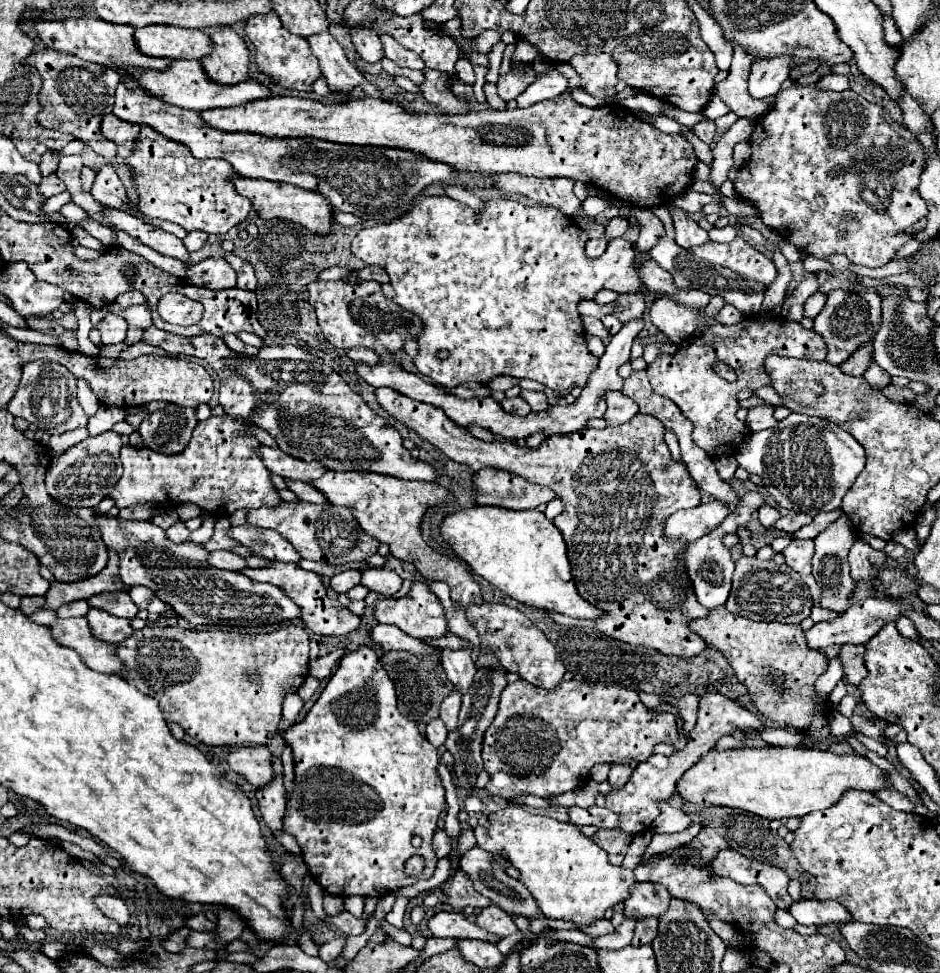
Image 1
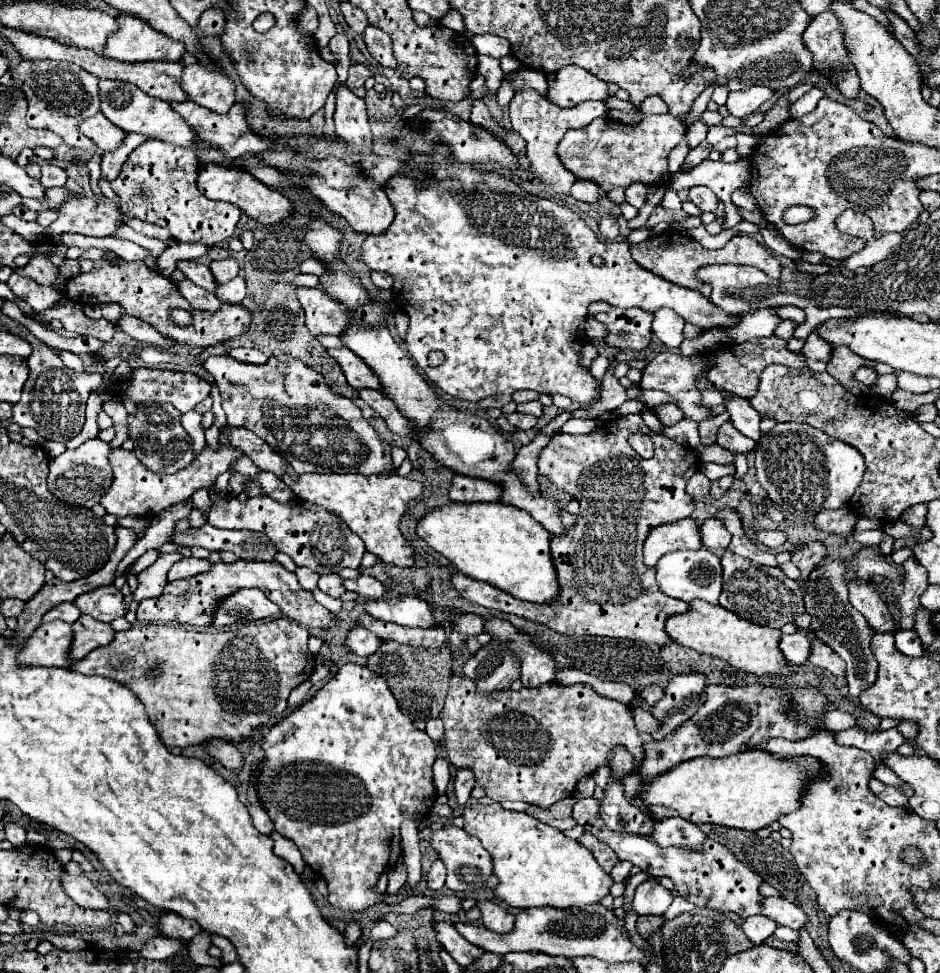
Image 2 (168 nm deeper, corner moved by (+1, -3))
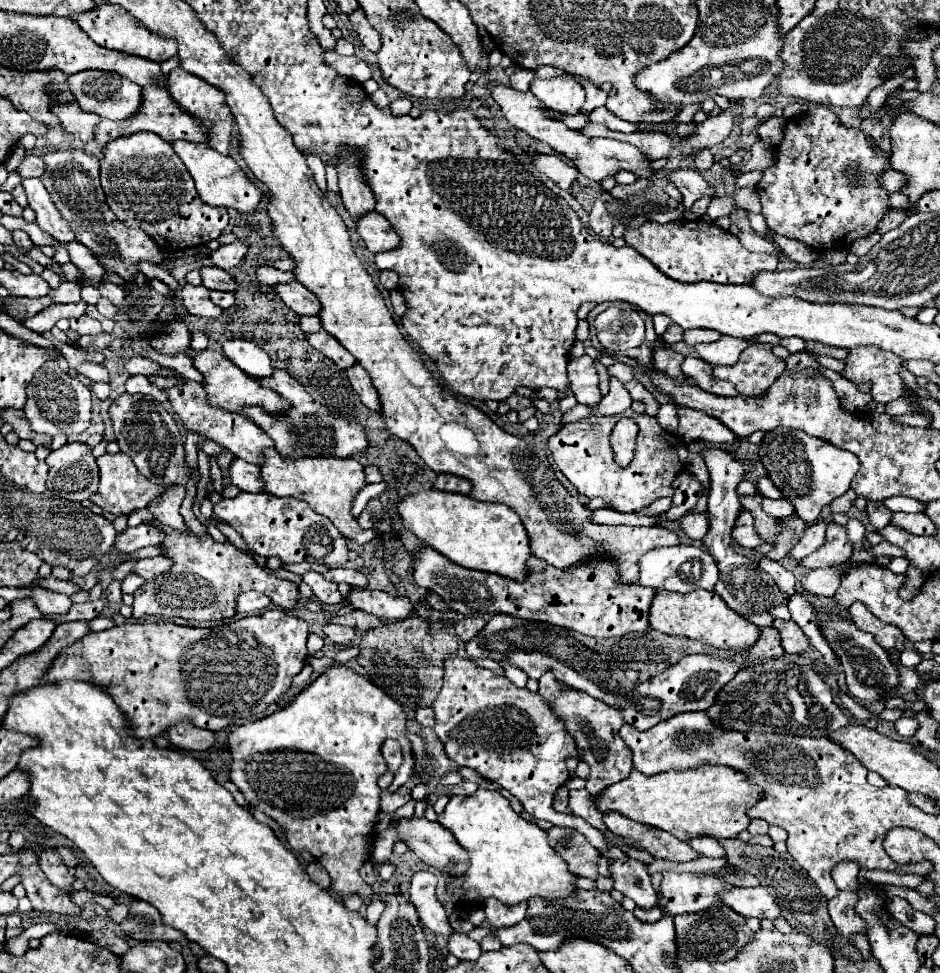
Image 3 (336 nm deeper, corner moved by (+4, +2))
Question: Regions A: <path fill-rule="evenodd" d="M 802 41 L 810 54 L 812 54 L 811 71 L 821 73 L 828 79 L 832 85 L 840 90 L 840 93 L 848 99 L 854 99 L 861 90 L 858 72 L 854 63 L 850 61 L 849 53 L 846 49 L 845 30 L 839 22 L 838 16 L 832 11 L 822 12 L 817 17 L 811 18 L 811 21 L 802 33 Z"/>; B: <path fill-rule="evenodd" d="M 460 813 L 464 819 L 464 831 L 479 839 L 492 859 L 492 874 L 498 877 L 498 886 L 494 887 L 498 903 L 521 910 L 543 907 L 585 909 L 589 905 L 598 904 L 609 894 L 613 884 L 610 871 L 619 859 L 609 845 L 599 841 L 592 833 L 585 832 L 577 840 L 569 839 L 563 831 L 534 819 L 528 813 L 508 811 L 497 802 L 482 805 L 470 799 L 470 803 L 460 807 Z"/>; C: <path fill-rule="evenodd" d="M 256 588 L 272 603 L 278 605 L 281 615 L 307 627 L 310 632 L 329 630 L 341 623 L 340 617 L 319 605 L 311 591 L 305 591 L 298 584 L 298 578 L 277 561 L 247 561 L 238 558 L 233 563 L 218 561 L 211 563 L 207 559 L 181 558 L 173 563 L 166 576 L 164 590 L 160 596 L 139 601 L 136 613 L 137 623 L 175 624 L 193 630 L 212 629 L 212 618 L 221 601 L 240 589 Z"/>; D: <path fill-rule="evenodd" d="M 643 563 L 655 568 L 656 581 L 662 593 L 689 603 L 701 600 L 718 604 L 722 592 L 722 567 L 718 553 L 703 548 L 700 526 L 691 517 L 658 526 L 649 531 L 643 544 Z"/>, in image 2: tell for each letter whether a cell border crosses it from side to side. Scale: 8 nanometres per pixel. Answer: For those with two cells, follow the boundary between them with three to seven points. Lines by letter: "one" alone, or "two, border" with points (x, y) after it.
A: one
B: two, border (577, 839), (589, 851), (597, 864), (609, 874)
C: two, border (212, 563), (208, 569), (187, 578), (166, 581)
D: two, border (702, 548), (678, 549), (666, 552), (656, 562), (655, 567)

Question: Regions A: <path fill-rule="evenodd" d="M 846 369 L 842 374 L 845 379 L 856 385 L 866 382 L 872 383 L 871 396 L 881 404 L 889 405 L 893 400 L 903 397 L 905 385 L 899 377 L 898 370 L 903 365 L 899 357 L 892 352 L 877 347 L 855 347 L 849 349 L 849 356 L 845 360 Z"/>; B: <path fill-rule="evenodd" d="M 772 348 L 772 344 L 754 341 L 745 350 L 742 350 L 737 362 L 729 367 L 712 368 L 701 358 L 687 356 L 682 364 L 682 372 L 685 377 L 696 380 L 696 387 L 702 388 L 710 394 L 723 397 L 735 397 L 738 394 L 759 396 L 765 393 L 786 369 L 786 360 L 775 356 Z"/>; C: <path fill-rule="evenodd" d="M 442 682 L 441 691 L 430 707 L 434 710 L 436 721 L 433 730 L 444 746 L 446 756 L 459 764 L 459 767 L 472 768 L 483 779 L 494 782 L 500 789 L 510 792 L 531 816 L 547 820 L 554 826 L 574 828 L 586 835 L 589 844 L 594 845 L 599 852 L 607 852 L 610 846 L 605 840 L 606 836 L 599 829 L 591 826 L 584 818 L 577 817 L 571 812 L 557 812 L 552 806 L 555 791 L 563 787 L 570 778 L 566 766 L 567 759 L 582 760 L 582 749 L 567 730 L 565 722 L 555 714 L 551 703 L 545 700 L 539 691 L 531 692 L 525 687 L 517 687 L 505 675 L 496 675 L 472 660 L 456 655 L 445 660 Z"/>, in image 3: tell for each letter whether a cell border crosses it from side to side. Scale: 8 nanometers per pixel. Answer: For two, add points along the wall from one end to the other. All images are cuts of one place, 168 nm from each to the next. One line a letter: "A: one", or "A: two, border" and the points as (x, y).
A: one
B: two, border (712, 368), (712, 372), (717, 377), (728, 381), (739, 393)
C: one

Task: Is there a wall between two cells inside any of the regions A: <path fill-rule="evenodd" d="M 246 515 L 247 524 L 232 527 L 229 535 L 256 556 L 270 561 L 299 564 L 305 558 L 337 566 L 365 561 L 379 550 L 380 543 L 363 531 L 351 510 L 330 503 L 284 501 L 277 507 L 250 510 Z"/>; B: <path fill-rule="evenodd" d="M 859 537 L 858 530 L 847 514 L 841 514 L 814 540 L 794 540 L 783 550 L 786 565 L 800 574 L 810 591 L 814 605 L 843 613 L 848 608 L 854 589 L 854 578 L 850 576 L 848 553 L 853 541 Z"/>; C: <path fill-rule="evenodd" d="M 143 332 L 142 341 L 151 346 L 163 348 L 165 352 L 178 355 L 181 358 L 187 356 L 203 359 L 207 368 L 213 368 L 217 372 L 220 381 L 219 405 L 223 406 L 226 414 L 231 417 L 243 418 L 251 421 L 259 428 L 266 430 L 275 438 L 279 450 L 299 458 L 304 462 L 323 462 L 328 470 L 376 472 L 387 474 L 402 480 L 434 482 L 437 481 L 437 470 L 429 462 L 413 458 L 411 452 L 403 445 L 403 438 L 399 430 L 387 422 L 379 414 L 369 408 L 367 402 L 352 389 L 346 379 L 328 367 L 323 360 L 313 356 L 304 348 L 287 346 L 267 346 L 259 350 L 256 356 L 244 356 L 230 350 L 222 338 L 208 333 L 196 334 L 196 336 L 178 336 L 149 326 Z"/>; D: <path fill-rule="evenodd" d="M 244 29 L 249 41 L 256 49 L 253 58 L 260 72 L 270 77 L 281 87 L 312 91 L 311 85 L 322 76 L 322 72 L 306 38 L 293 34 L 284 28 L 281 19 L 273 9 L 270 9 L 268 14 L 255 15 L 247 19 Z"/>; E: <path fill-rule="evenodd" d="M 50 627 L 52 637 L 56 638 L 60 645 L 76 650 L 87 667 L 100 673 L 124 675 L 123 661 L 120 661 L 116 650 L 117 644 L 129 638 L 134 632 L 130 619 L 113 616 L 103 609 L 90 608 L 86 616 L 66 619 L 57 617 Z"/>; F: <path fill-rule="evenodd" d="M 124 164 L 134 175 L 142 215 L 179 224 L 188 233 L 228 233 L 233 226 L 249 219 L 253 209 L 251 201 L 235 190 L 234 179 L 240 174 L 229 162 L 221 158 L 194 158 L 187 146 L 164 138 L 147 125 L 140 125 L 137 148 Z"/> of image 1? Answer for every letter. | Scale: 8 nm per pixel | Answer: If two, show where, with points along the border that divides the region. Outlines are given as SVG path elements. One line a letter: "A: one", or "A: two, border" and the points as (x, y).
A: two, border (247, 524), (250, 523), (274, 529), (292, 545), (302, 558)
B: two, border (814, 540), (811, 572), (819, 586), (818, 604)
C: one
D: one
E: two, border (86, 616), (93, 634), (101, 640), (112, 642), (116, 645)
F: one

